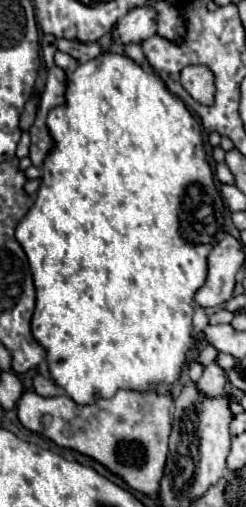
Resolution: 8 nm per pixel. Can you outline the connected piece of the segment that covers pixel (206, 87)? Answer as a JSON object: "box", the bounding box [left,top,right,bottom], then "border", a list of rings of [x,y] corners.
{"box":[181,67,215,105],"border":[[[185,67],[181,71],[181,83],[195,101],[203,105],[213,103],[215,85],[213,85],[213,75],[211,71],[207,71],[207,67]]]}

